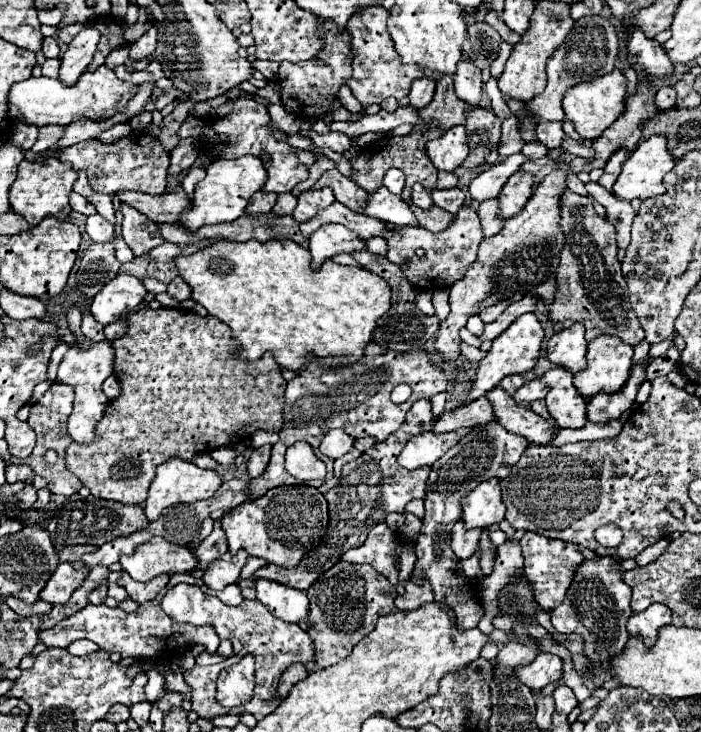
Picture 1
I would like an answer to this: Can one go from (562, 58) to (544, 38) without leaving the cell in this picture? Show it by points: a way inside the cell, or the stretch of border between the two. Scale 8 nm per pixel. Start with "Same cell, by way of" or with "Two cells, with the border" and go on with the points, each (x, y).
Two cells, with the border (541, 92), (544, 91), (547, 84), (546, 66), (548, 60), (562, 46), (566, 36), (572, 31), (575, 21)

